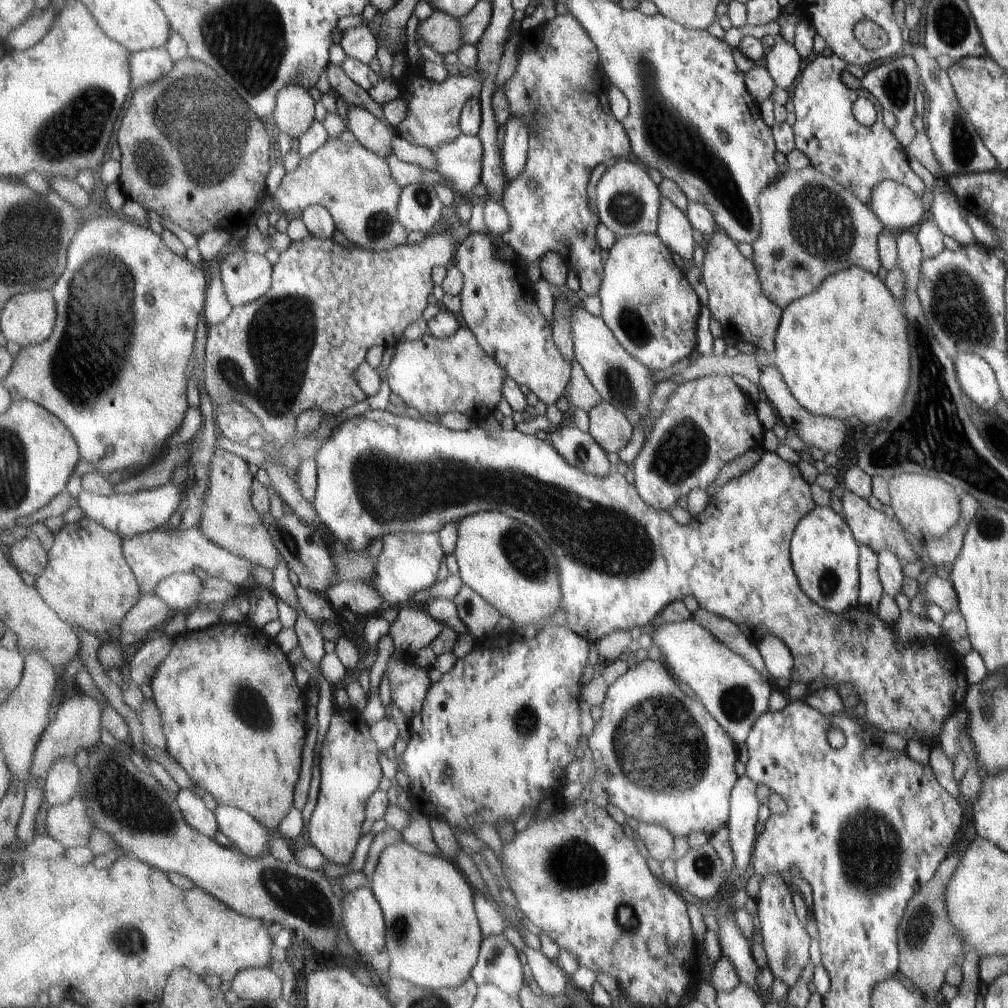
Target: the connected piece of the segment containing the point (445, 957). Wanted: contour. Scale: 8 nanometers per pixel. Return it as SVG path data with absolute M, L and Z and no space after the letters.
M403 840L388 846L381 853L369 886L382 906L387 925L387 948L391 977L409 980L415 987L437 990L461 986L478 963L482 942L482 928L475 906L476 890L459 866L443 854L421 852Z

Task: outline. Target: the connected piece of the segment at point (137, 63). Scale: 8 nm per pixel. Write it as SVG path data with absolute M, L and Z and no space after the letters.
M166 46L132 53L130 67L134 90L167 76L175 65Z

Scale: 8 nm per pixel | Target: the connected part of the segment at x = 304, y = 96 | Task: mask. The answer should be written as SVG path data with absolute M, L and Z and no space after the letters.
M287 85L278 92L274 121L279 132L299 140L315 120L315 100L306 88Z

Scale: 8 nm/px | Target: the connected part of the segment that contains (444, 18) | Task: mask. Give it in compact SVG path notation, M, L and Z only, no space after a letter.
M434 10L429 18L419 22L417 34L423 43L442 55L456 54L464 44L460 19L443 11Z

